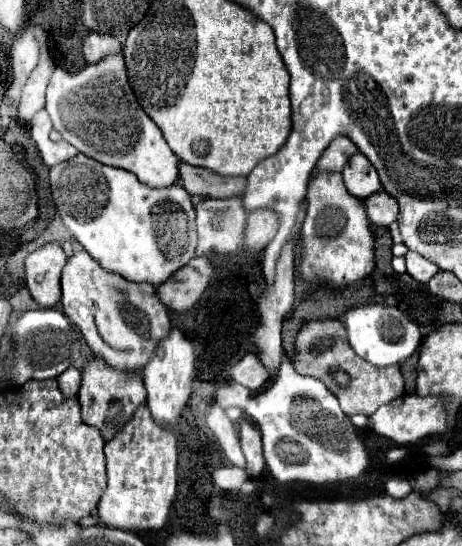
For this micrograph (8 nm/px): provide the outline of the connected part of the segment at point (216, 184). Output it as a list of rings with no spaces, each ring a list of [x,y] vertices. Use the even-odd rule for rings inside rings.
[[[180,162],[180,184],[196,196],[204,198],[228,198],[228,196],[240,196],[246,188],[246,178],[228,178],[220,176],[206,168],[196,168],[190,164]]]

